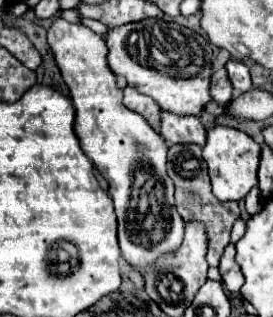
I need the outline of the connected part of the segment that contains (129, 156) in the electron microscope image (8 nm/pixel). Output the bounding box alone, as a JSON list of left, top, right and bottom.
[48,17,184,269]

